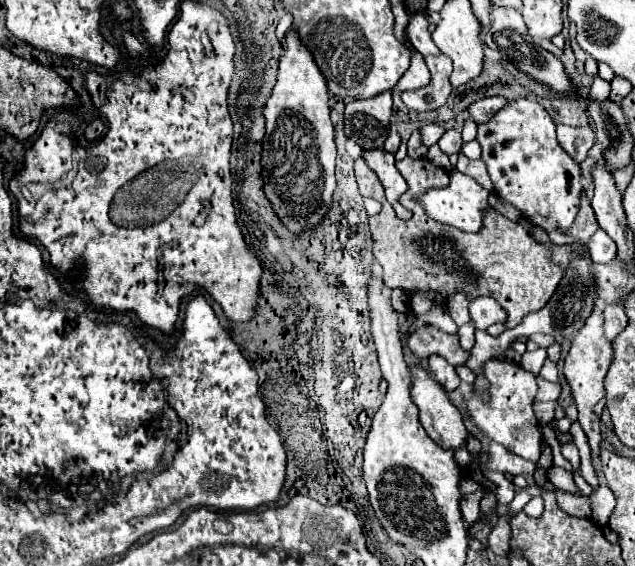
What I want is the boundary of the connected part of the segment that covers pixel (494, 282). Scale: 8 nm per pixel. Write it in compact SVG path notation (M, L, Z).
M364 158L354 162L356 182L364 198L374 198L382 204L382 212L370 216L370 232L374 242L374 258L382 266L384 282L388 288L402 288L410 296L410 308L416 316L428 314L432 308L446 304L452 294L462 290L470 300L478 296L494 298L506 310L506 328L514 328L530 312L546 306L550 296L556 292L562 270L550 264L550 252L538 244L518 222L504 218L500 212L490 210L484 218L484 230L470 234L446 224L438 224L426 216L418 204L418 196L430 188L446 188L450 178L448 172L428 158L412 160L404 158L396 162L398 172L408 182L408 192L402 196L404 206L412 206L414 218L408 222L394 214L394 208L384 198L384 188L376 172L366 164Z

